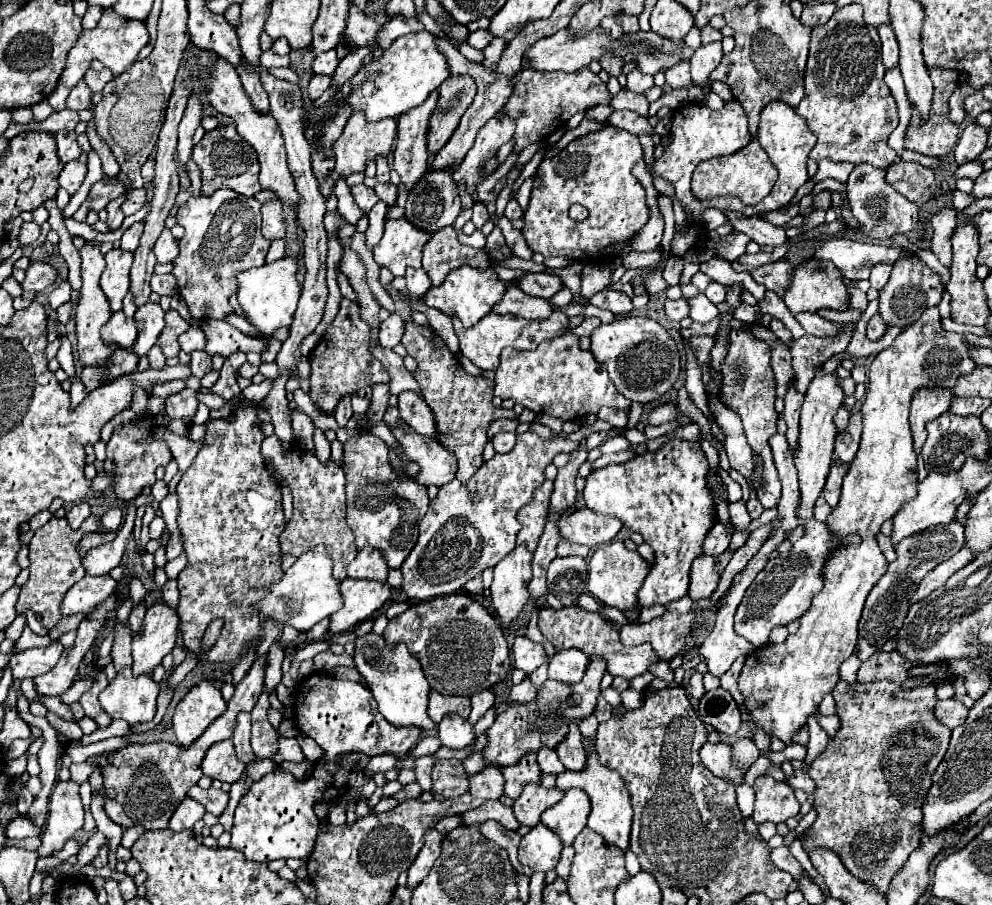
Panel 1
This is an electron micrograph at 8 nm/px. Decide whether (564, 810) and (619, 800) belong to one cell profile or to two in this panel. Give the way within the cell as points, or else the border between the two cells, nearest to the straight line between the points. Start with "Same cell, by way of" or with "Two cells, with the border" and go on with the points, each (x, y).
Two cells, with the border (564, 794), (569, 789), (577, 788), (581, 791), (585, 791), (585, 793), (589, 796), (591, 812), (588, 816), (588, 826)

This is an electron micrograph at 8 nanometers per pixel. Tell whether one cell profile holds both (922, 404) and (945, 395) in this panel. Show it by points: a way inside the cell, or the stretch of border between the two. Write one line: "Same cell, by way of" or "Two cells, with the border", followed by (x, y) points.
Same cell, by way of (933, 410)

